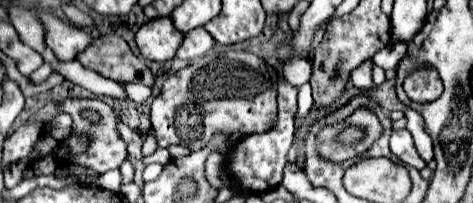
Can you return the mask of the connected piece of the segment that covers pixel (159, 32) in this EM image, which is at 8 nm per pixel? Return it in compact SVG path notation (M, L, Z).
M169 16L147 20L135 34L135 42L139 52L147 60L165 62L171 60L183 40L183 34L173 26Z

